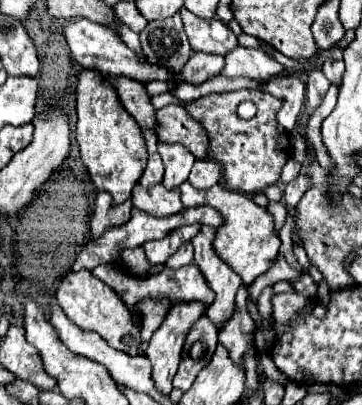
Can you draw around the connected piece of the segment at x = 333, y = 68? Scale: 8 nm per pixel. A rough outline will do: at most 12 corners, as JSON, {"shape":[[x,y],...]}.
{"shape":[[326,59],[322,73],[336,85],[342,81],[344,63]]}

